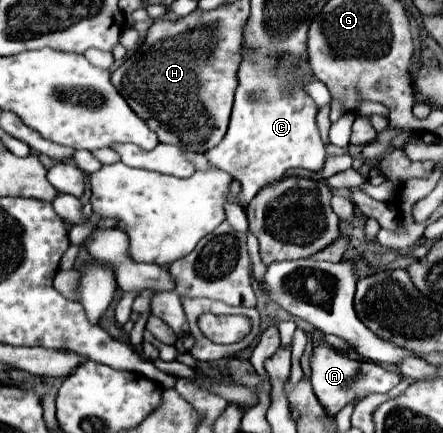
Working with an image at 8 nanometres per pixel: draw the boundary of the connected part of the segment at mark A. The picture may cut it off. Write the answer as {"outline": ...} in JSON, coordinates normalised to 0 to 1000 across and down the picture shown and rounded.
{"outline":[[[713,797],[704,806],[700,848],[704,848],[709,908],[745,958],[758,958],[795,921],[822,921],[835,908],[876,908],[907,875],[894,857],[876,857],[840,834],[790,829],[790,824],[781,824],[781,815],[758,815],[758,806],[749,806],[745,797]]]}

